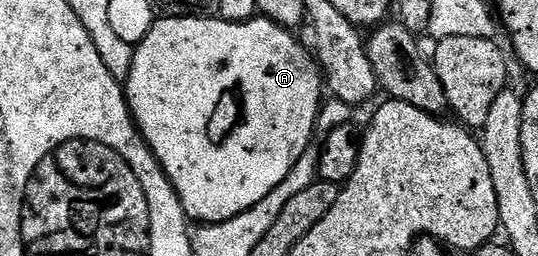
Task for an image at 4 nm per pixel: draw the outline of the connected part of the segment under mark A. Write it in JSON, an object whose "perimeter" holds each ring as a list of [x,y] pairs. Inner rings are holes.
{"perimeter":[[[214,17],[214,19],[158,18],[145,40],[136,48],[133,68],[127,82],[128,90],[131,92],[127,99],[129,109],[133,112],[134,120],[141,134],[145,136],[153,155],[160,163],[162,171],[168,177],[178,201],[181,202],[186,220],[197,225],[222,223],[259,205],[259,201],[263,201],[263,197],[267,197],[267,193],[275,189],[275,185],[279,185],[279,181],[283,181],[287,173],[291,173],[295,161],[299,161],[302,153],[314,142],[317,113],[321,110],[323,102],[322,70],[316,58],[311,54],[310,48],[308,46],[305,48],[293,35],[296,34],[292,30],[281,27],[264,17],[246,19],[244,23],[229,23],[220,17]]]}

